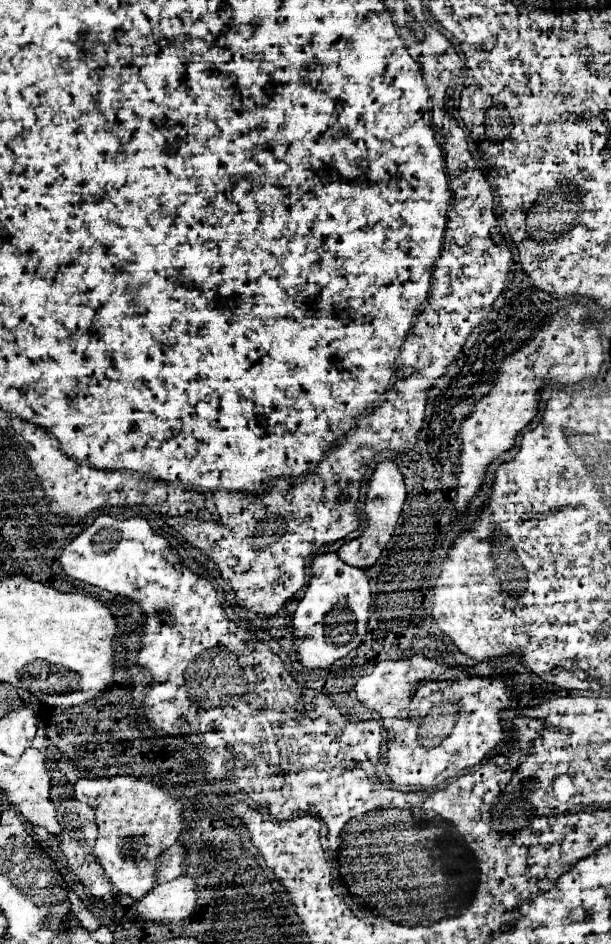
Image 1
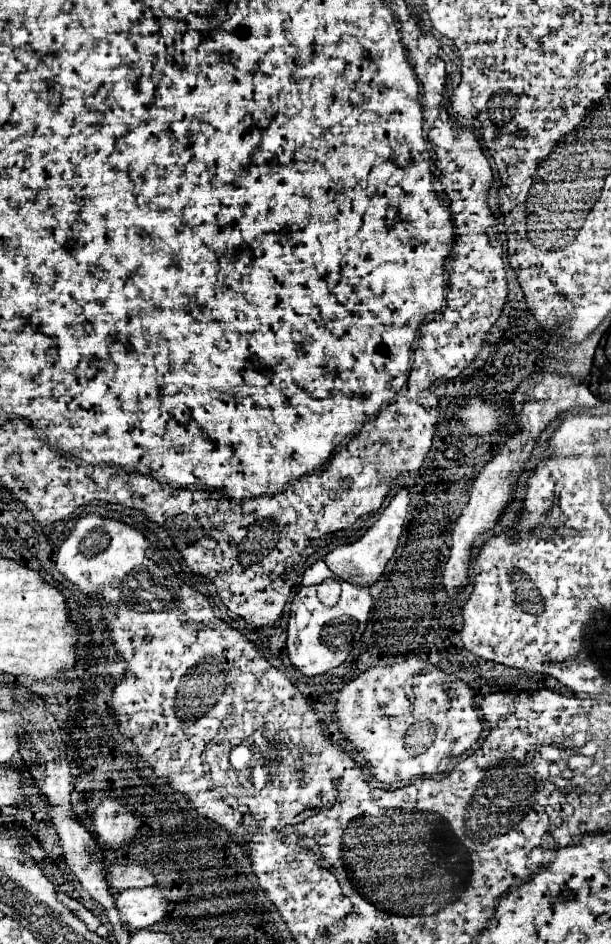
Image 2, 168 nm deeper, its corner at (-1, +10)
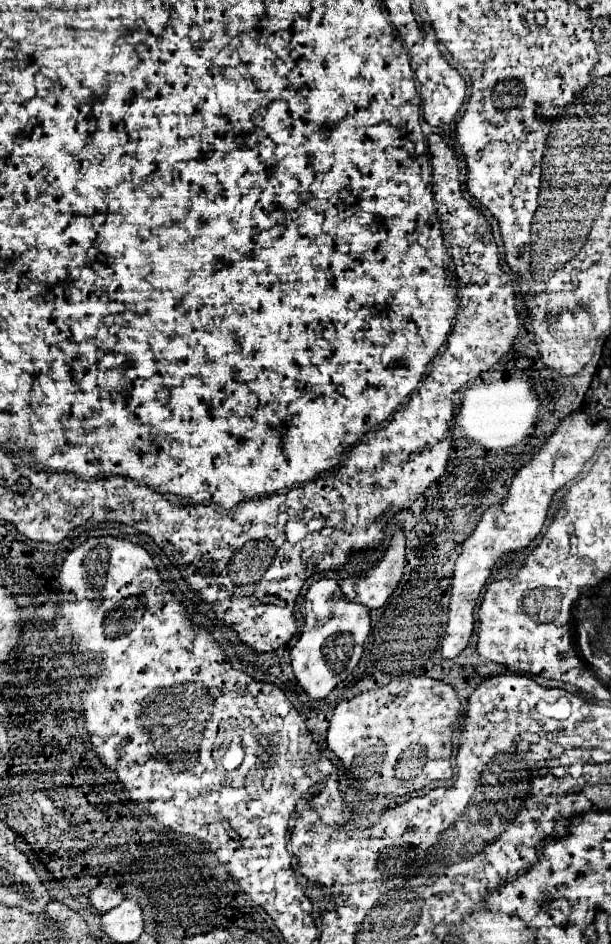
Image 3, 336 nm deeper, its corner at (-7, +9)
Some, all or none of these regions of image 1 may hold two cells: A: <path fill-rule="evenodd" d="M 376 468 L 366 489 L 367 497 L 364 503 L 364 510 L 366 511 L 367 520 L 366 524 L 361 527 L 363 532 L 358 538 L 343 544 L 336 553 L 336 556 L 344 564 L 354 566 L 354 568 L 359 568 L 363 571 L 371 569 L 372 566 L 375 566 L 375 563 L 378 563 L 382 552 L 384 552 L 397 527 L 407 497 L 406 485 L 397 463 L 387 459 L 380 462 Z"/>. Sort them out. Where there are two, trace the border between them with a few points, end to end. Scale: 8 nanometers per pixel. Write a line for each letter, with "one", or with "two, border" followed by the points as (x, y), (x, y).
A: one

